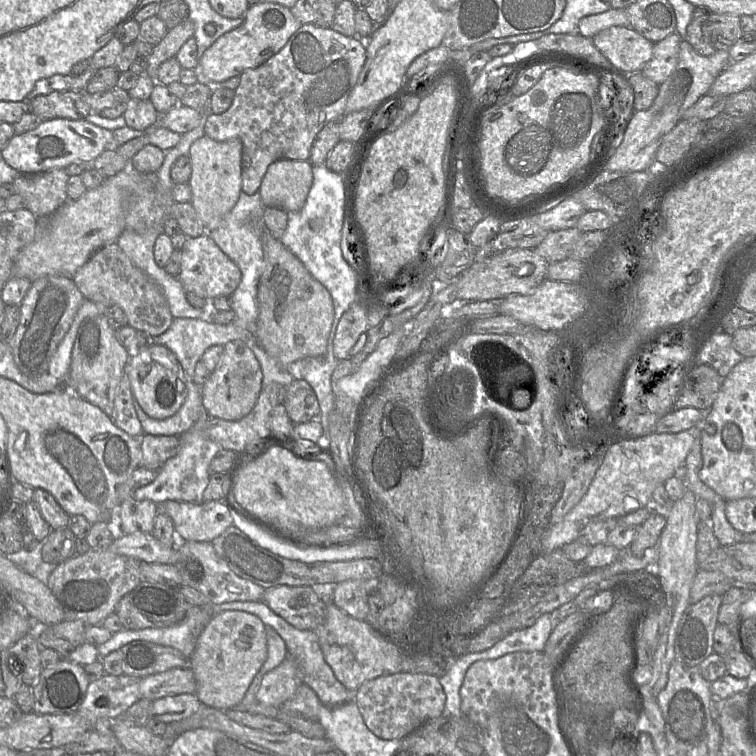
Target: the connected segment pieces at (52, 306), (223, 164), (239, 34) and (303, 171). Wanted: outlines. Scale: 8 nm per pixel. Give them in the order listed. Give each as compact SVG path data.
M44 276L32 281L21 306L20 322L8 345L20 372L29 378L39 378L49 368L49 362L68 332L84 297L73 278Z
M207 135L197 139L190 147L192 205L206 232L217 229L226 214L235 206L242 191L242 141L232 138L217 142Z
M261 1L251 4L243 16L242 24L221 35L203 53L198 64L198 82L222 83L262 65L284 47L301 25L291 9L284 5Z
M280 159L271 163L262 179L259 193L265 207L300 211L313 183L309 160Z

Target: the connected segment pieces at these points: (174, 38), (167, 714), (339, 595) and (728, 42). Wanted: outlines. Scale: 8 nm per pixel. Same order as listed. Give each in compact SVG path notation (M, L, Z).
M189 18L168 29L162 40L154 45L151 55L148 57L146 73L155 78L160 65L166 60L175 57L183 44L193 37L193 34L194 24Z
M196 693L165 696L153 701L152 717L171 724L191 716L201 705Z
M377 579L347 580L335 586L332 602L352 618L365 620L368 612L368 597L376 590Z
M710 13L702 32L716 50L730 50L742 39L740 17L731 14Z

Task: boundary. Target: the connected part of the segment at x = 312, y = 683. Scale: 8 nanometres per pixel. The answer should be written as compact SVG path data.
M233 601L212 605L212 607L214 608L214 613L225 610L246 611L256 615L265 626L272 627L285 642L288 657L297 663L300 670L300 682L309 686L323 705L336 706L347 701L354 701L354 693L350 693L337 680L333 671L326 663L319 645L318 637L314 631L296 629L277 615L264 601Z

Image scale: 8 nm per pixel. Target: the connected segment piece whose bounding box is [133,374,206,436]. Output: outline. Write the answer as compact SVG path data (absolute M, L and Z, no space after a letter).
M187 374L186 377L187 397L180 409L166 419L154 419L148 416L134 397L133 404L145 434L164 436L181 435L190 430L204 414L206 410L202 403L201 386L196 384Z

